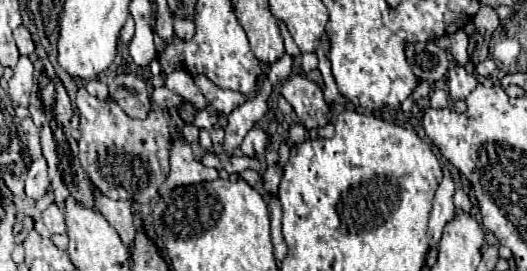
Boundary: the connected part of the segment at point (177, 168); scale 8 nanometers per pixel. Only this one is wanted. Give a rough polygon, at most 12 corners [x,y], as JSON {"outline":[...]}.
{"outline":[[184,137],[170,141],[166,185],[194,185],[218,179],[204,167]]}

